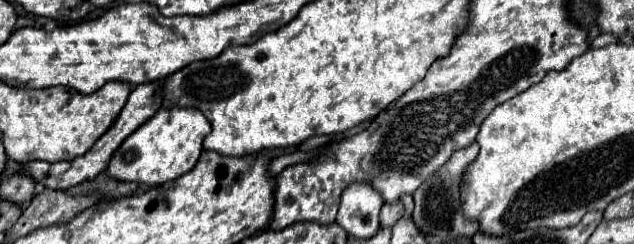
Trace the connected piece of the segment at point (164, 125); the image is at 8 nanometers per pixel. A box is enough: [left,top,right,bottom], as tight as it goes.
[107,106,211,186]

